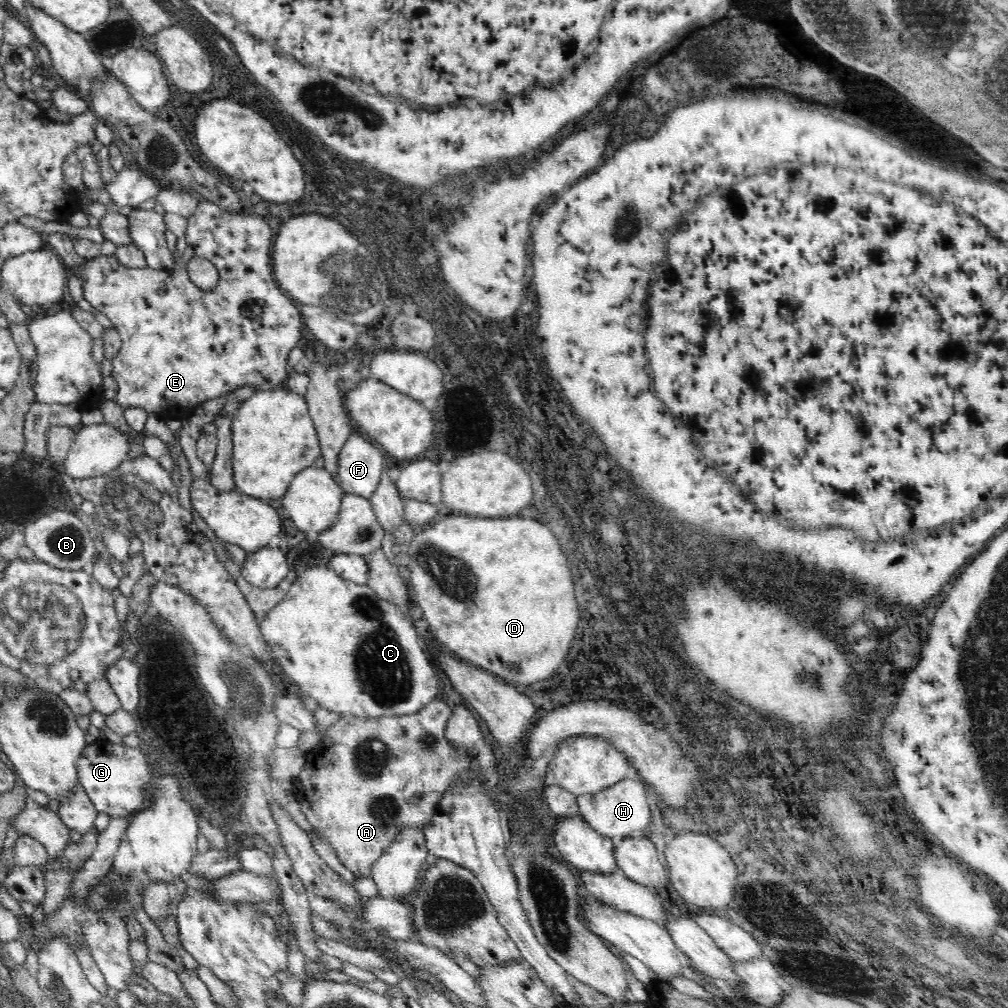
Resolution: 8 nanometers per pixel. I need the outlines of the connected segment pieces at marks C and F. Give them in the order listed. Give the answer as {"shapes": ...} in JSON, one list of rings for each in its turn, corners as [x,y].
{"shapes":[[[[329,564],[298,572],[283,600],[262,620],[261,630],[278,664],[304,694],[340,715],[410,714],[436,697],[438,676],[413,624],[378,598],[370,586],[342,578]]],[[[353,431],[337,456],[335,477],[346,493],[369,498],[380,480],[382,465],[388,457],[363,434]]]]}

